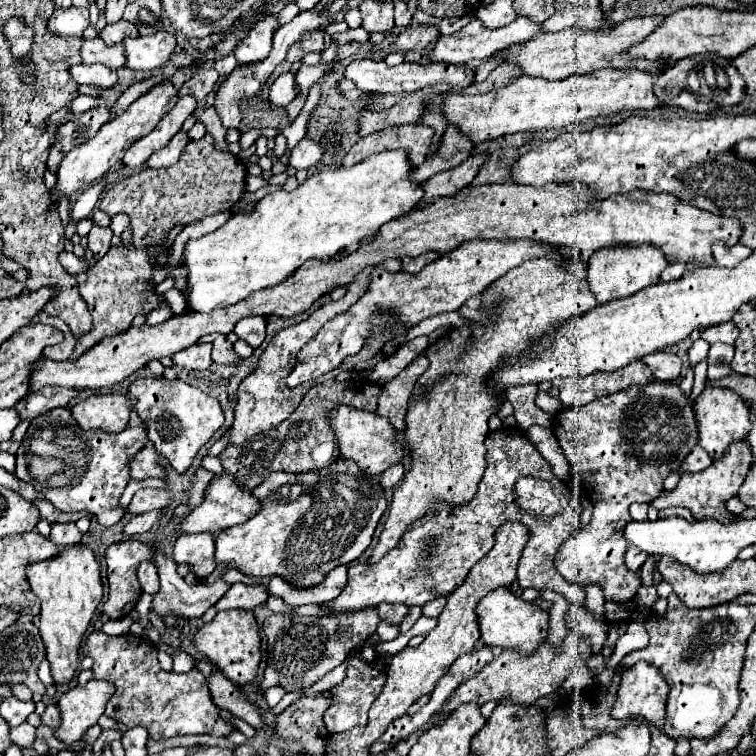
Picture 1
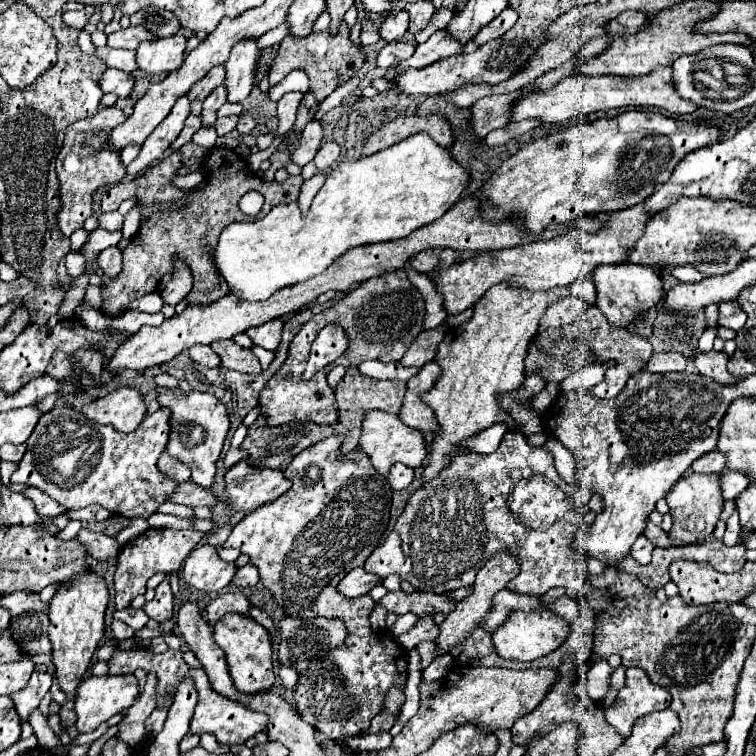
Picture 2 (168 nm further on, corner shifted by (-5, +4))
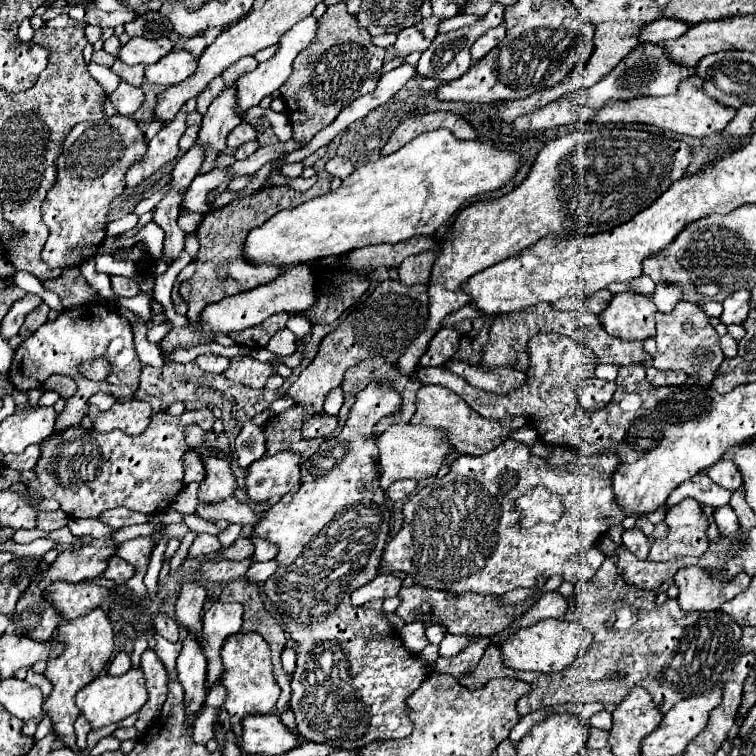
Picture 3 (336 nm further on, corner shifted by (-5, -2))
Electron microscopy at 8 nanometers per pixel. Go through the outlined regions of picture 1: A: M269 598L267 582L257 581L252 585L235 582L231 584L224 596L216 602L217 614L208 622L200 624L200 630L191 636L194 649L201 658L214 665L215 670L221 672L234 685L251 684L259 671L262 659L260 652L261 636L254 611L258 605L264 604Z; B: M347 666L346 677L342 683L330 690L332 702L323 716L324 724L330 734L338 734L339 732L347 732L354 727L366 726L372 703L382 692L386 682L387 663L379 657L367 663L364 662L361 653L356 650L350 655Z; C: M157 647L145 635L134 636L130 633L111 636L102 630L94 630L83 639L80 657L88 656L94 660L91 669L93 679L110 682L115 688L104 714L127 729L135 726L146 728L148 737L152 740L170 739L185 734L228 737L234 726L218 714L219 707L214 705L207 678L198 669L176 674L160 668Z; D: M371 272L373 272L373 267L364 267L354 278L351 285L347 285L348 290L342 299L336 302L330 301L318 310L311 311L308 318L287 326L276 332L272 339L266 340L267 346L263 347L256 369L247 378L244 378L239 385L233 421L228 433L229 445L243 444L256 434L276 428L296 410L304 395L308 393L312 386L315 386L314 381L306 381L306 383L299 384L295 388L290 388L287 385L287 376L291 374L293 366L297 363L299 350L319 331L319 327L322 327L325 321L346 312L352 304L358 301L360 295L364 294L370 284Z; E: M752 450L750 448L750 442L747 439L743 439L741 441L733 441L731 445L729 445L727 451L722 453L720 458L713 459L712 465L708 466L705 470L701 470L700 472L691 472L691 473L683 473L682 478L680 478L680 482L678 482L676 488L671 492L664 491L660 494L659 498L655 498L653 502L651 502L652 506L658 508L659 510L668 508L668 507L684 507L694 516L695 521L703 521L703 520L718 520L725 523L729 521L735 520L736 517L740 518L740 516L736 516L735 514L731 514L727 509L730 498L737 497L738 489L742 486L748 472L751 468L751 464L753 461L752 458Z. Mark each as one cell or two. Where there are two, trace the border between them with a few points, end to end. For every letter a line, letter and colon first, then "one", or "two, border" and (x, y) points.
A: two, border (252, 610), (231, 608), (219, 611)
B: one
C: one
D: one
E: one

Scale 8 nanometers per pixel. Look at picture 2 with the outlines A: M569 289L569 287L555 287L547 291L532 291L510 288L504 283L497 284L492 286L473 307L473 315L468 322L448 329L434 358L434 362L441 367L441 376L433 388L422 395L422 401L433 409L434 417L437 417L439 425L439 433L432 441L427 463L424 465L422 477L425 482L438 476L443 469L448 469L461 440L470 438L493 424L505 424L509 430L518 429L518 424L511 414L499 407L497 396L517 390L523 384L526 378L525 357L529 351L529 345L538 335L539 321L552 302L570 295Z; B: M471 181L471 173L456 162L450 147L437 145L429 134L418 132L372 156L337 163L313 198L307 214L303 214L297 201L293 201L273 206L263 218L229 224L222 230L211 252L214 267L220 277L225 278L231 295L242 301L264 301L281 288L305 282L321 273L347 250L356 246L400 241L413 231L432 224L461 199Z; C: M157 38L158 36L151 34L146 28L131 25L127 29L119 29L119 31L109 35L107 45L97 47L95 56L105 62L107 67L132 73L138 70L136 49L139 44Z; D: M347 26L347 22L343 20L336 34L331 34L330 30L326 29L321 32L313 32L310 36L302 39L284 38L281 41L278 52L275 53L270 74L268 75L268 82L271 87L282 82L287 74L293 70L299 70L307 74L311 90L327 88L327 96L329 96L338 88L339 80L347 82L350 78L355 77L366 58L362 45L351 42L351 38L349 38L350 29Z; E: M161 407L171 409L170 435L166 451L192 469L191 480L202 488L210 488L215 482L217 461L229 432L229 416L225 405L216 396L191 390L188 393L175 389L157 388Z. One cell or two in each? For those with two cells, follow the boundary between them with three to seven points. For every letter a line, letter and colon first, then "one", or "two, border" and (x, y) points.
A: one
B: one
C: two, border (107, 45), (121, 48), (135, 50)
D: one
E: one

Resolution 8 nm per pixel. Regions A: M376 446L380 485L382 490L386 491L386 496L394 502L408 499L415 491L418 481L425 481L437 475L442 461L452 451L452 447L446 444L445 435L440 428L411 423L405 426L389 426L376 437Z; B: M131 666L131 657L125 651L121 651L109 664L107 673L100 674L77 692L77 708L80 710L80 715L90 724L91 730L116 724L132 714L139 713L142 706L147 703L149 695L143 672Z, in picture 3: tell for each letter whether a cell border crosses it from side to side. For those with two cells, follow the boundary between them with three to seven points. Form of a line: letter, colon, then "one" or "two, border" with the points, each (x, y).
A: two, border (418, 480), (411, 478), (397, 479), (386, 490)
B: two, border (132, 667), (120, 675), (105, 673)

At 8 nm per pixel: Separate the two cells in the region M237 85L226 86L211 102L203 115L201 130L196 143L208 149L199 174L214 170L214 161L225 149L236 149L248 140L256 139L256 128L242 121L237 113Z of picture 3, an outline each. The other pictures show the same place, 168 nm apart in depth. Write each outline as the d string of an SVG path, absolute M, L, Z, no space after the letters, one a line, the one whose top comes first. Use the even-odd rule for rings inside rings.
M237 85L226 86L220 95L211 102L207 113L203 115L201 130L196 143L208 149L205 162L201 165L199 174L208 174L214 170L214 161L225 152L226 137L242 121L237 113Z
M241 121L238 126L235 126L226 137L226 147L228 149L236 149L241 144L248 140L256 139L256 128L250 123Z

